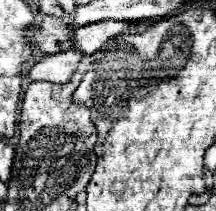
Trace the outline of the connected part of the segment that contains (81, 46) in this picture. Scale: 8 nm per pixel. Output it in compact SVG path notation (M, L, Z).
M98 21L90 23L86 27L78 27L72 33L72 47L80 51L82 55L92 55L96 53L110 37L120 35L122 31L128 29L128 21Z

